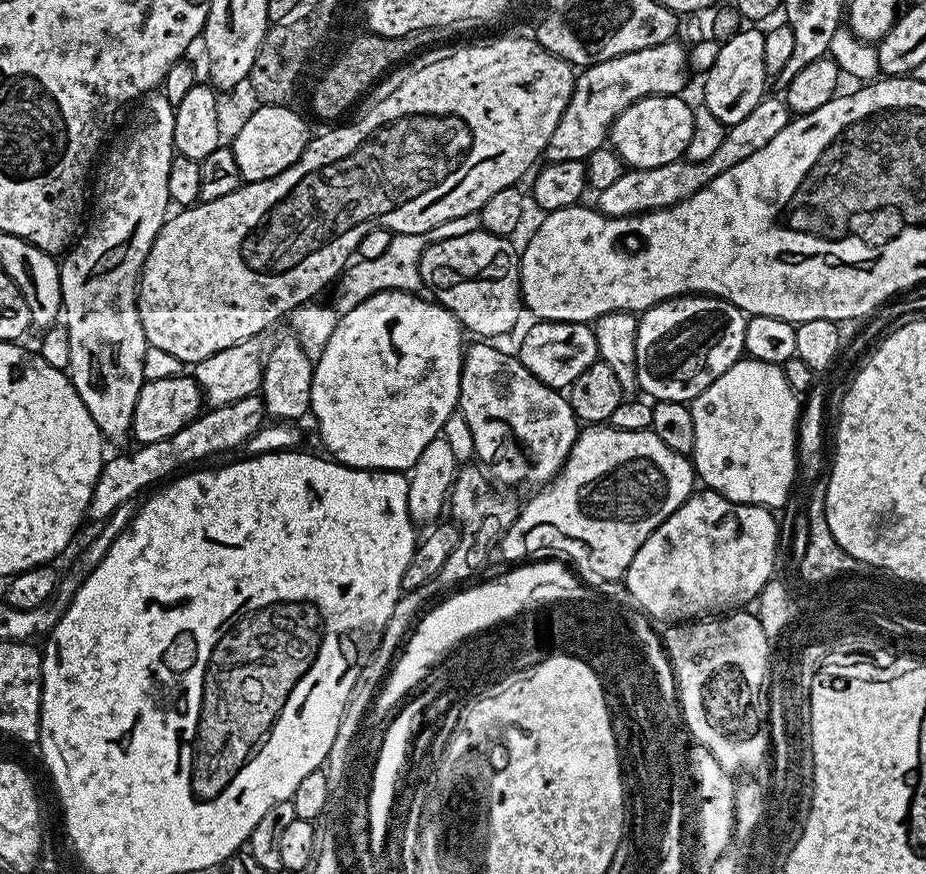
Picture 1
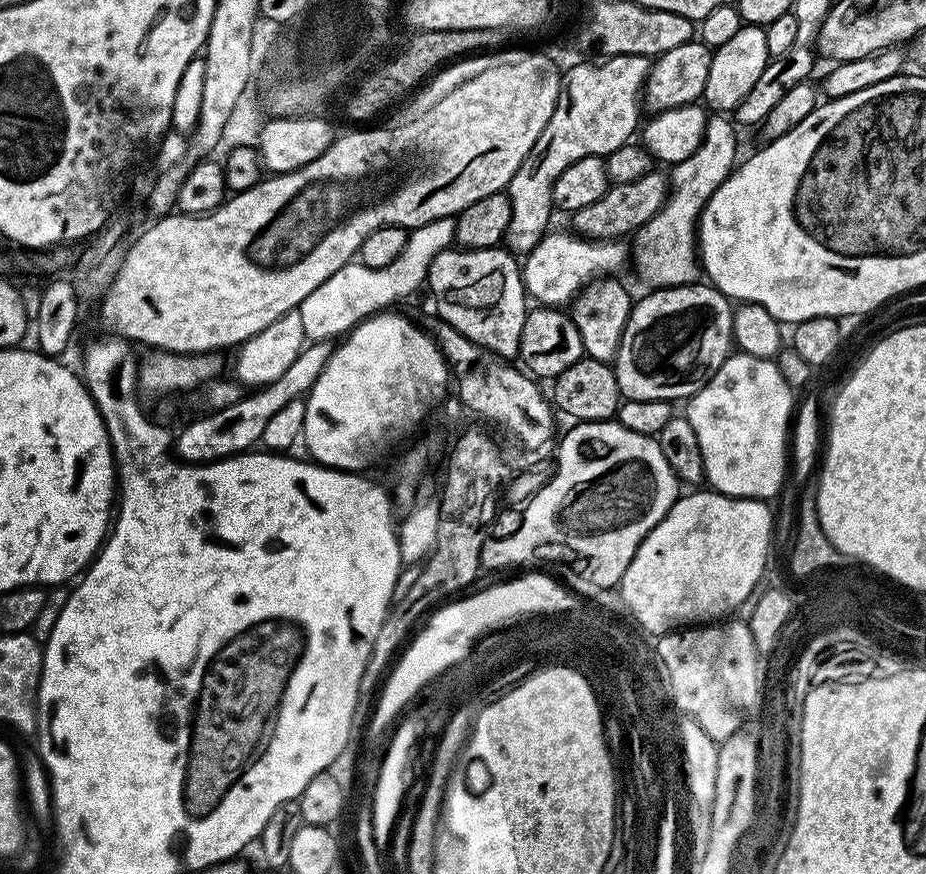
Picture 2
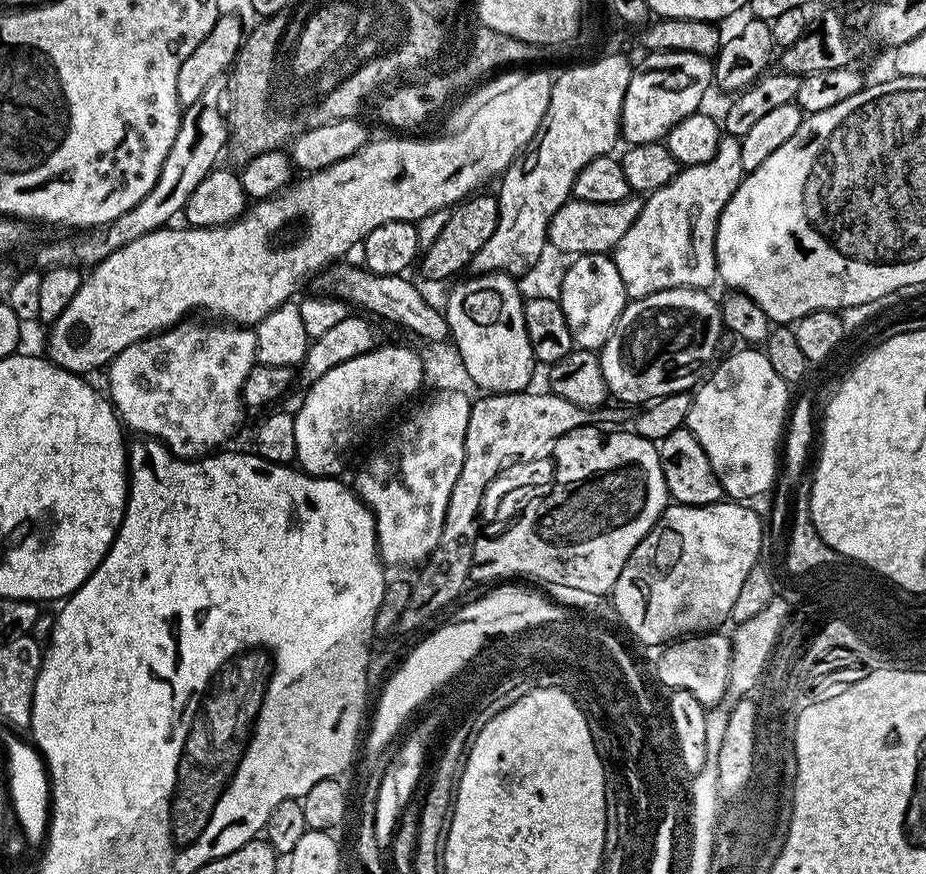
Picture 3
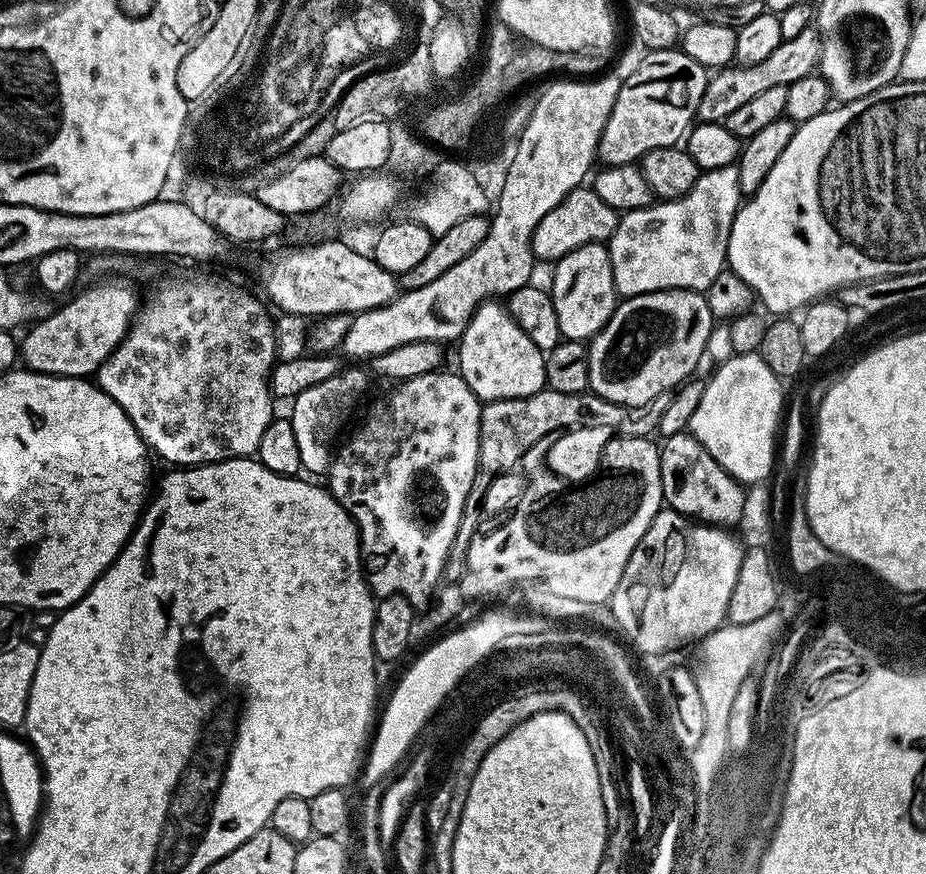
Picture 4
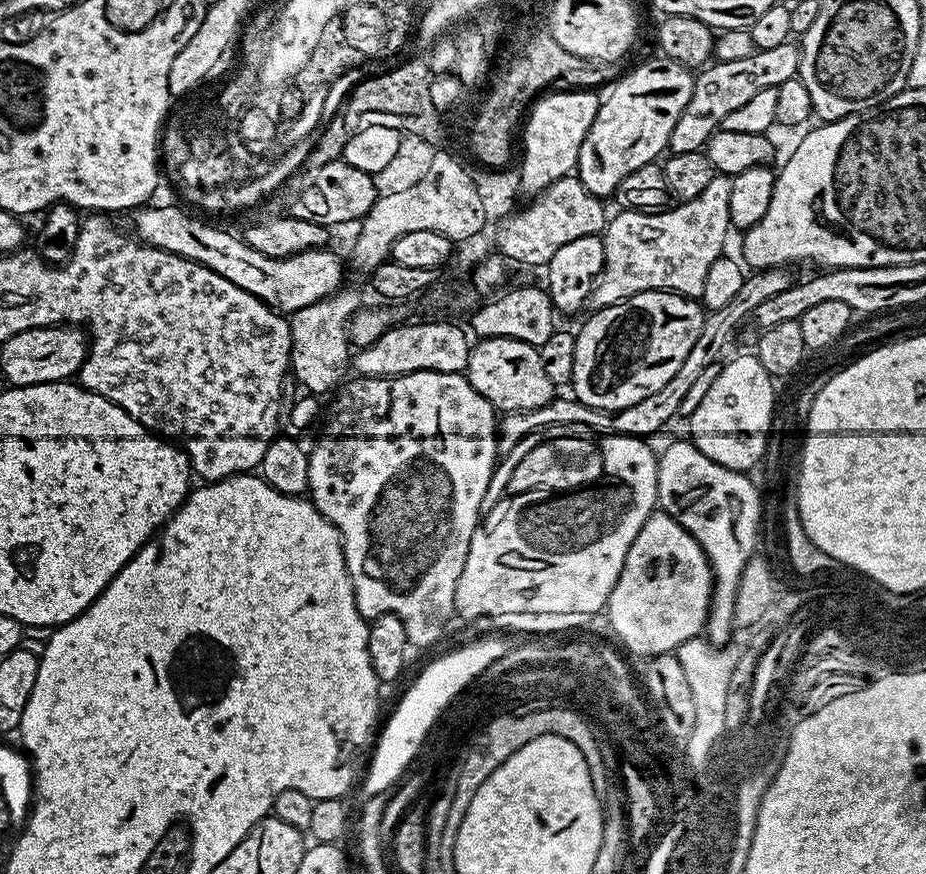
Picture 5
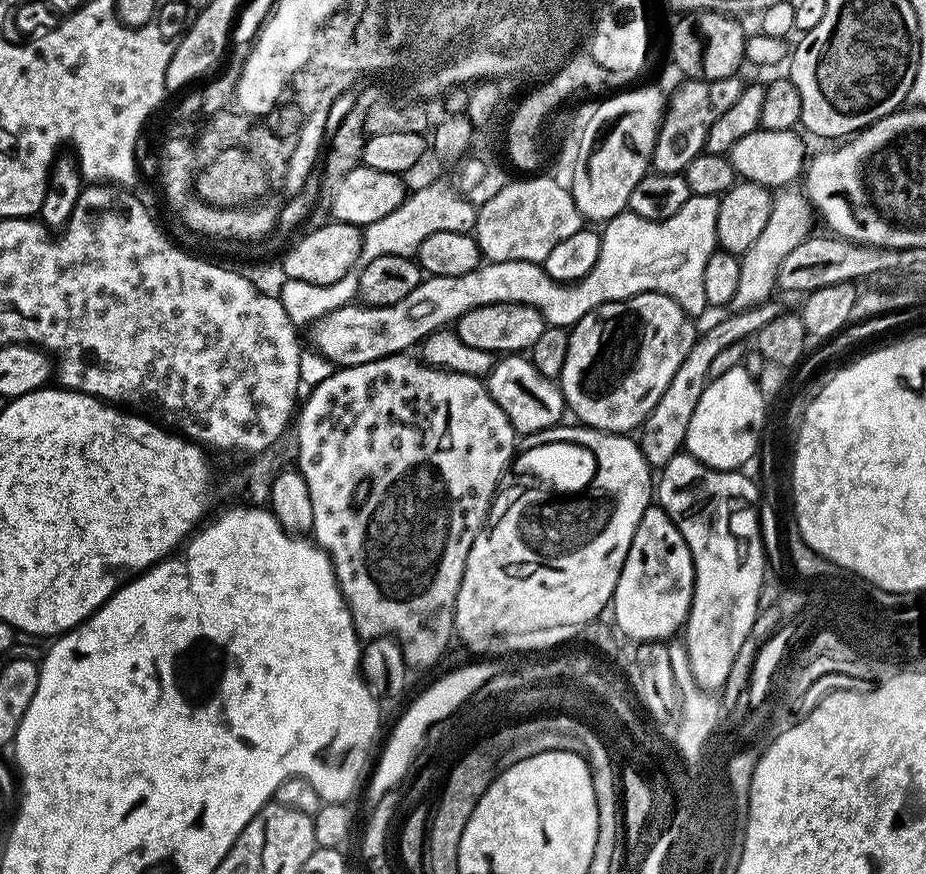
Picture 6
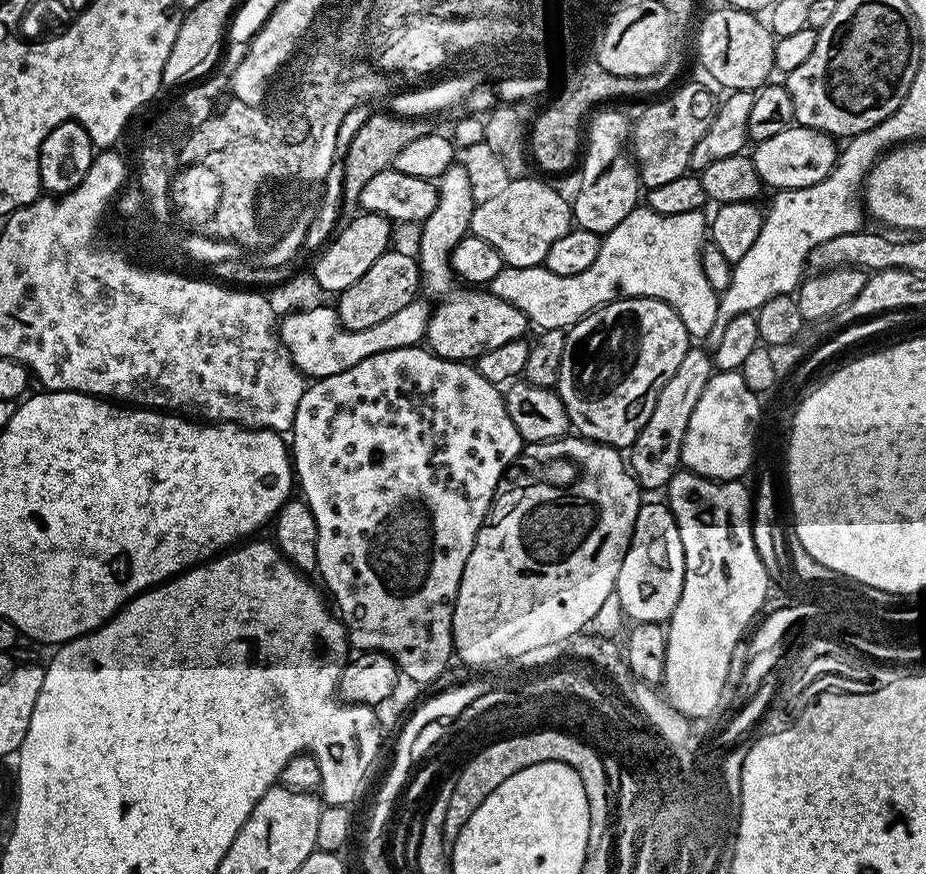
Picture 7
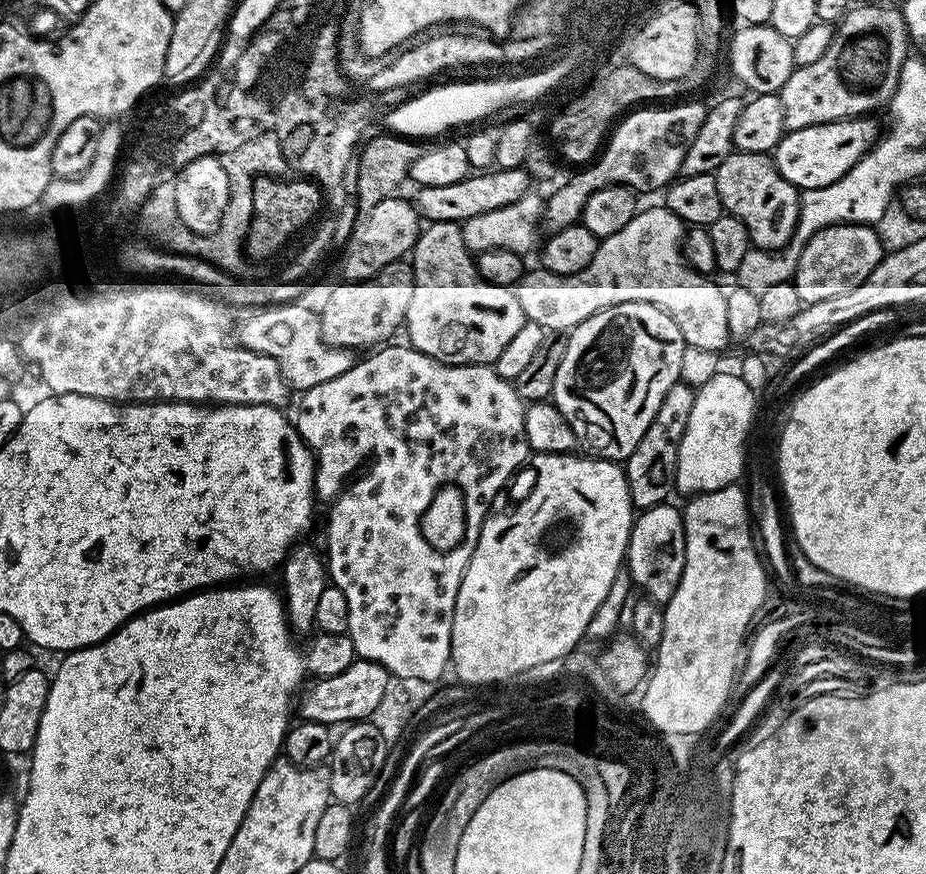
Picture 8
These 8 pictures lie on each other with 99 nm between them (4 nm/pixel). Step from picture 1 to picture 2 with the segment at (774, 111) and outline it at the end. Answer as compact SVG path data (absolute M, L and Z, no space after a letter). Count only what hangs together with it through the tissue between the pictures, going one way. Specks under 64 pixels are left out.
M659 170L646 173L636 182L612 184L608 192L598 198L598 202L575 212L571 217L571 227L575 235L582 236L585 240L620 240L631 237L637 228L641 228L643 224L650 222L650 218L654 218L654 214L658 214L658 210L668 199L669 191L669 177L665 173L663 176Z

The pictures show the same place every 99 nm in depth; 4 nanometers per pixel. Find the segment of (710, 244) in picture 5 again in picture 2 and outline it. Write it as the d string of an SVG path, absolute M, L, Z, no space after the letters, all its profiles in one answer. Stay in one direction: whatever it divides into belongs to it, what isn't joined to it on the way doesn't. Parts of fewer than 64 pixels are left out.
M709 115L698 150L671 169L668 199L658 214L637 228L631 237L631 263L636 263L637 274L649 284L649 289L677 288L679 284L695 284L701 279L702 265L698 255L700 215L704 213L706 202L710 202L714 190L726 182L738 163L736 131L737 125L727 115Z

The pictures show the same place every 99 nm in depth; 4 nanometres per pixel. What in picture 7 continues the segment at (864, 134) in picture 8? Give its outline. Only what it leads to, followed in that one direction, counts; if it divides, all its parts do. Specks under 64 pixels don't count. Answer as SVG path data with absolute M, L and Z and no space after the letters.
M793 126L782 130L782 134L774 134L774 138L766 138L751 149L752 165L760 176L761 185L772 187L772 190L801 188L814 186L822 182L836 167L838 144L827 132L819 132L813 128Z

